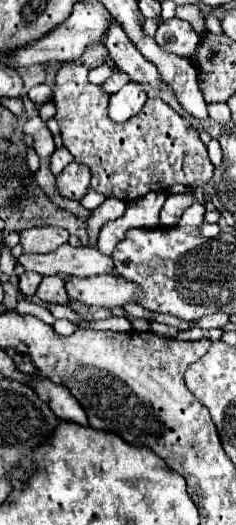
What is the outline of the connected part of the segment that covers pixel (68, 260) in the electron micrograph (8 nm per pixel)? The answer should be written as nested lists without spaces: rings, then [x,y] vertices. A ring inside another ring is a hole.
[[[61,245],[59,249],[47,255],[29,255],[23,253],[19,263],[25,271],[33,271],[39,275],[77,275],[77,277],[91,277],[91,275],[107,275],[113,267],[113,259],[101,255],[99,249],[75,249],[71,245]]]

